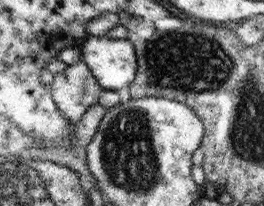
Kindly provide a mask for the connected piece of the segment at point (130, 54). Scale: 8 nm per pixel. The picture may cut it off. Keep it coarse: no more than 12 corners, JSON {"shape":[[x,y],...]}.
{"shape":[[91,35],[82,50],[107,90],[138,78],[133,40]]}

